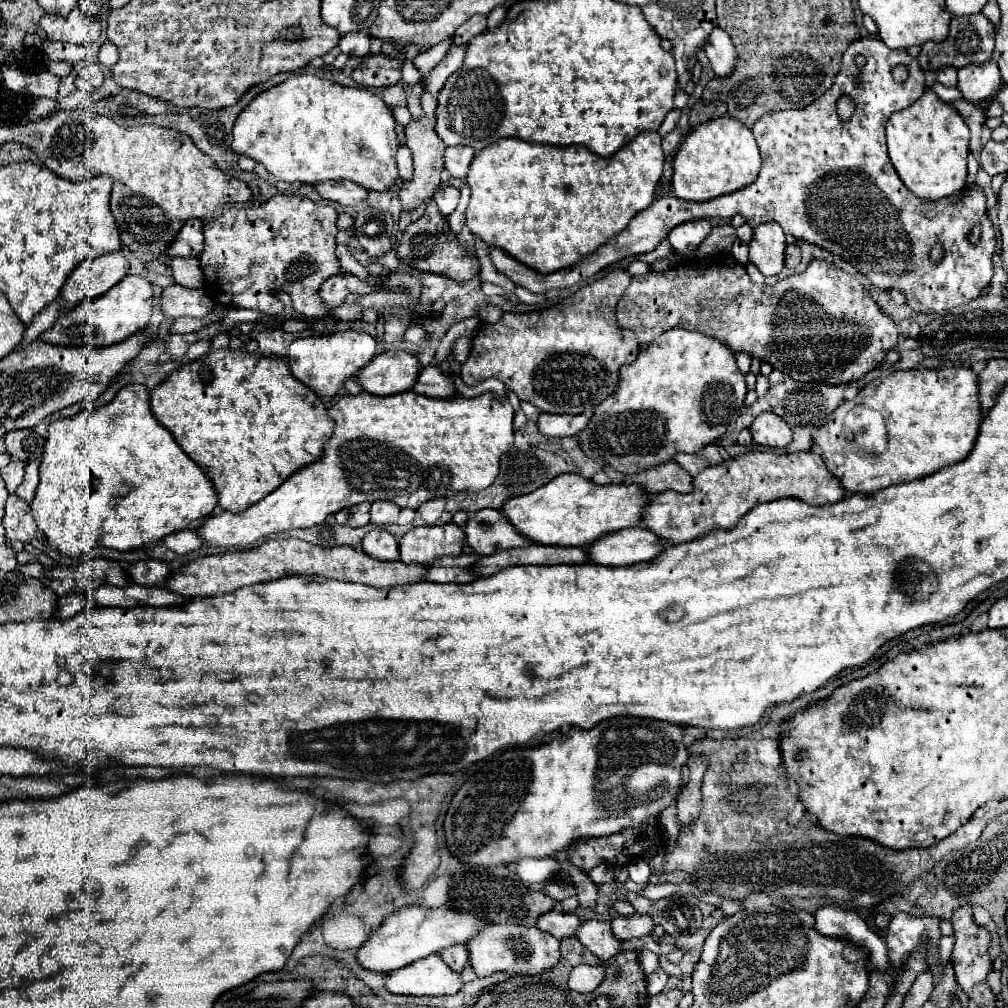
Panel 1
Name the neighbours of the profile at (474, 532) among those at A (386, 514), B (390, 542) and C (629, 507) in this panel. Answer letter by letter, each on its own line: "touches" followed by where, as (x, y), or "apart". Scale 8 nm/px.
A: apart
B: apart
C: touches (515, 527)

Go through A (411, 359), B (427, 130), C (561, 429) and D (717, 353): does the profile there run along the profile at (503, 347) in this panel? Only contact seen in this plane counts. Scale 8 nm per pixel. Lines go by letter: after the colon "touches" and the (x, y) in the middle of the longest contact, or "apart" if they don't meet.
A: apart
B: apart
C: touches (562, 413)
D: touches (617, 380)

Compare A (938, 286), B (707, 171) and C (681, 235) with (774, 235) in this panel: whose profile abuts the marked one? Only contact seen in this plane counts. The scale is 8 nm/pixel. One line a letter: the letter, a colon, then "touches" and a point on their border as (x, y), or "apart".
A: touches (773, 221)
B: apart
C: apart

